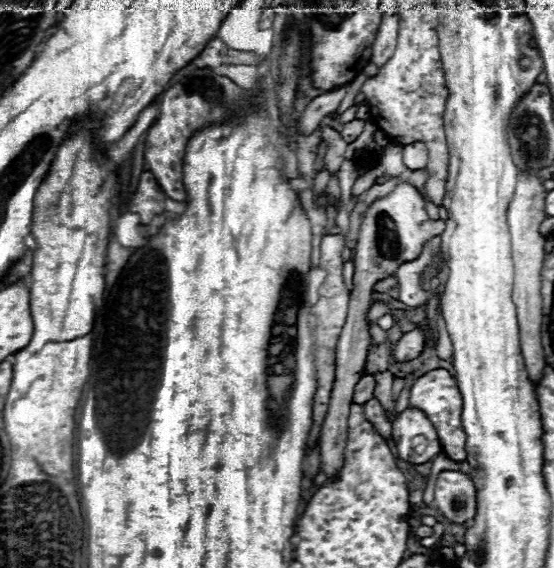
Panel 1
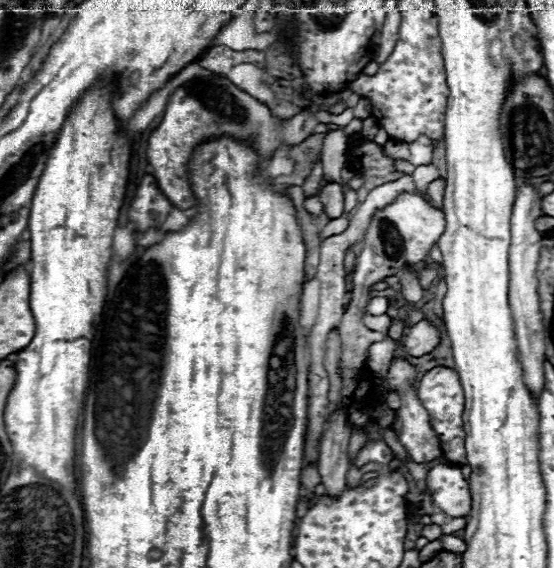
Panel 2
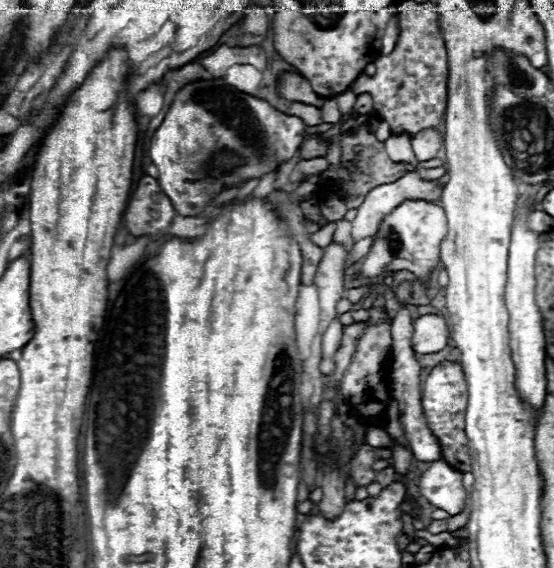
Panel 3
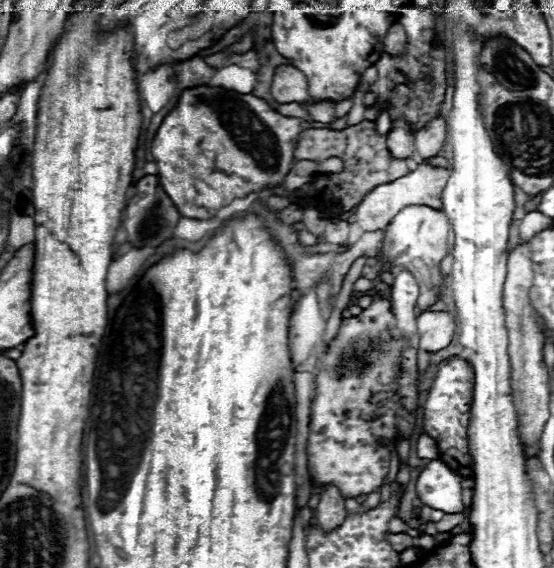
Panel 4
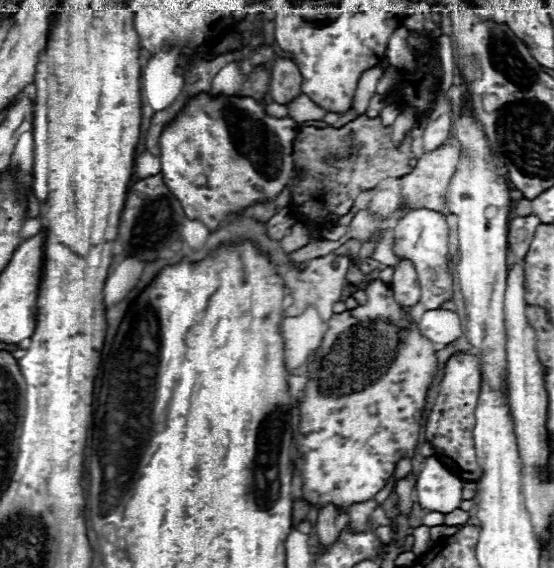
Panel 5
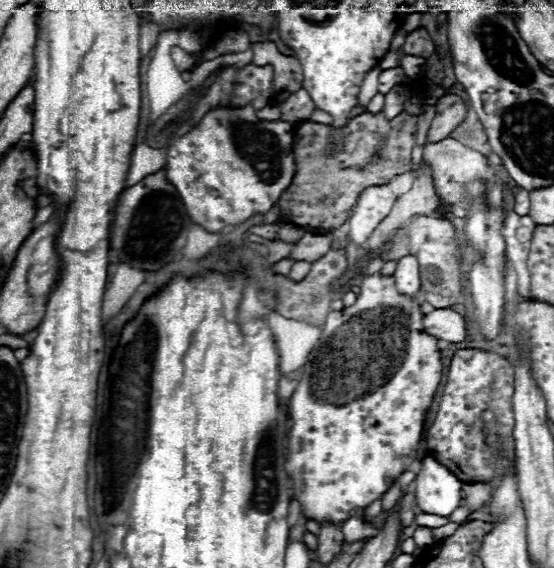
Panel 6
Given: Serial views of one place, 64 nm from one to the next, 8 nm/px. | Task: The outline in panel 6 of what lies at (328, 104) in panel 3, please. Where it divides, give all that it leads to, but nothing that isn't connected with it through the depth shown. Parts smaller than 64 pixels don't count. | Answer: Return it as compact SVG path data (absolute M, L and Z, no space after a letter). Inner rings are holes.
M300 88L294 94L290 94L288 100L282 102L280 120L284 120L284 122L298 122L300 120L302 122L302 120L306 120L310 116L310 112L314 108L316 106L314 106L310 94L304 88Z

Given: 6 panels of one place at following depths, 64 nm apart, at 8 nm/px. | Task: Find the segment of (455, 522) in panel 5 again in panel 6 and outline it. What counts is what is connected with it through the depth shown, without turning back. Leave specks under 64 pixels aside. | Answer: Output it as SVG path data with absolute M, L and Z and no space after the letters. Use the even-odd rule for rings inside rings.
M464 484L462 490L466 492L466 504L458 510L454 510L454 514L450 514L450 520L456 520L458 524L462 524L472 512L484 508L492 496L492 486L488 484Z

